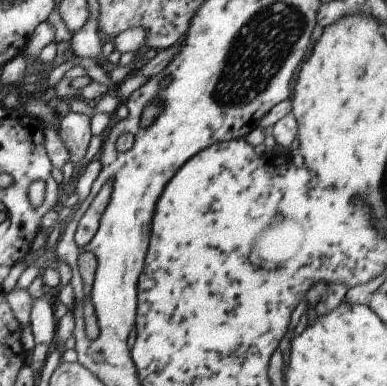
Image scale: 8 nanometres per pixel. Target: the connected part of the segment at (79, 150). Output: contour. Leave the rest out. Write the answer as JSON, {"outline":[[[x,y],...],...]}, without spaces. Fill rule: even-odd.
{"outline":[[[71,112],[60,119],[60,135],[71,153],[71,162],[80,163],[92,141],[92,118],[88,115]]]}

